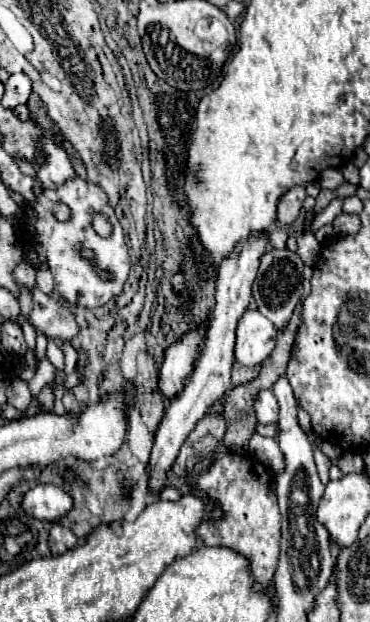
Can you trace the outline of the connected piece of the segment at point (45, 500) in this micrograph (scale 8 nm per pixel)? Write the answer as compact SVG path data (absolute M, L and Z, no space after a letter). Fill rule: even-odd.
M37 484L35 488L25 492L21 502L21 508L27 516L47 522L53 522L63 514L67 514L71 506L73 506L73 498L53 484Z

